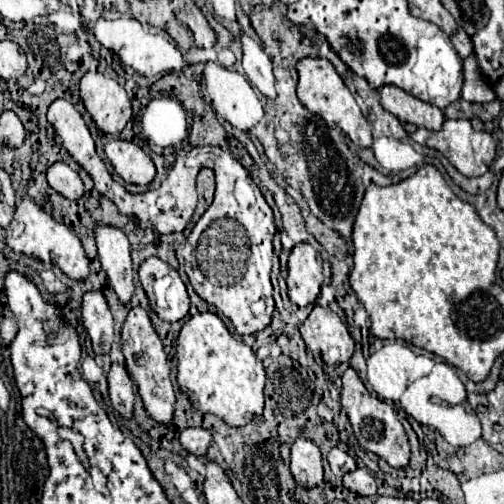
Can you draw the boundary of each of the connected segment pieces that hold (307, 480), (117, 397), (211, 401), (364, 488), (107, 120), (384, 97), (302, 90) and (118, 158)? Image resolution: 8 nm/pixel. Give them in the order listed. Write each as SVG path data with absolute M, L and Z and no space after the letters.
M296 439L292 447L290 473L298 485L312 489L322 485L322 457L316 443L310 439Z
M112 365L112 369L108 371L108 387L110 387L112 407L124 419L130 419L132 411L134 411L134 389L132 389L132 381L122 365Z
M198 313L182 325L176 357L178 385L198 411L212 413L230 427L242 427L262 415L266 383L264 367L244 341L236 341L230 335L216 313Z
M356 469L352 473L346 473L344 475L344 487L356 495L376 495L376 481L364 469Z
M88 71L80 81L80 97L100 131L118 135L132 119L130 97L124 87L98 71Z
M396 85L380 87L378 95L380 95L380 105L392 115L396 115L400 123L414 123L426 129L440 129L444 123L444 115L438 107L412 97L410 93L402 91Z
M304 57L296 63L298 69L298 99L300 103L320 115L328 127L336 127L342 129L356 147L370 147L372 145L372 129L368 125L368 121L364 119L356 99L352 97L352 93L348 91L348 87L344 85L342 77L336 73L336 69L332 67L332 63L328 59L320 59L320 57Z
M112 139L104 145L104 153L112 163L114 171L126 181L134 185L150 185L156 177L156 167L152 159L130 141Z

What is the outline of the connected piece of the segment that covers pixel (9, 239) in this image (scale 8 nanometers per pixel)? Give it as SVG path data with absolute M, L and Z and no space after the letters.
M24 197L18 203L14 221L6 227L6 245L14 253L22 253L26 257L34 257L34 259L38 259L42 263L58 265L64 271L64 275L68 275L70 279L76 279L76 281L86 281L88 279L90 261L88 261L88 257L86 257L86 253L82 249L82 243L76 237L76 233L72 229L68 229L66 225L54 221L40 207L36 207L30 197Z

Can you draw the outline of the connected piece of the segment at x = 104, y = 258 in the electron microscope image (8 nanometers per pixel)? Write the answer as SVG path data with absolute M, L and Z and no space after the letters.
M102 223L96 227L96 243L102 269L106 271L108 281L114 287L120 303L126 305L134 293L130 243L120 229Z

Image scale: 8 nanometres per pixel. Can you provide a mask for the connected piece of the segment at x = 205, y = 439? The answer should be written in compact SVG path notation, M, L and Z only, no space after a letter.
M190 427L190 429L184 429L180 433L180 443L182 447L196 455L196 457L202 457L206 455L208 447L210 447L210 441L212 441L212 435L206 431L206 429L200 429L200 427Z

